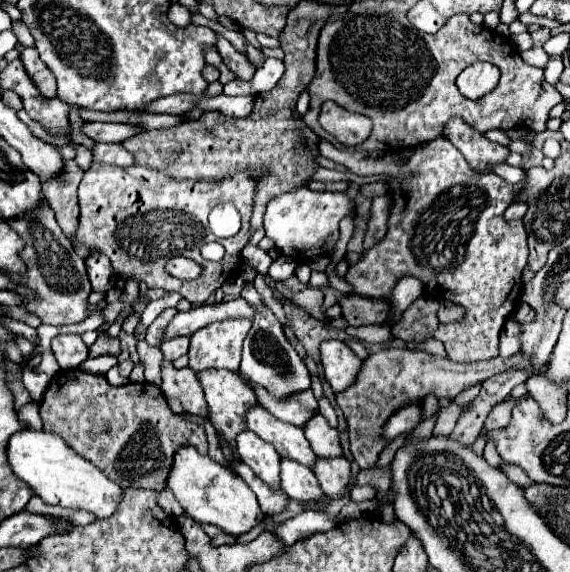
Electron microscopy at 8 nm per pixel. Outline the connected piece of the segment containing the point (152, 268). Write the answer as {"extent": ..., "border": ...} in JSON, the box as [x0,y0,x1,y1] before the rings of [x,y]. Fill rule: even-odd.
{"extent":[76,162,268,302],"border":[[[94,162],[92,168],[84,174],[80,186],[78,186],[78,202],[80,202],[80,228],[76,232],[76,252],[78,256],[86,258],[88,250],[96,250],[106,254],[112,260],[112,268],[116,270],[116,274],[124,276],[124,278],[138,278],[140,282],[144,282],[148,288],[164,288],[164,290],[172,290],[182,294],[186,300],[190,302],[208,302],[210,296],[228,280],[232,278],[232,274],[242,266],[242,248],[250,242],[250,216],[252,216],[252,208],[254,208],[254,192],[256,192],[256,184],[258,180],[268,172],[268,168],[242,168],[242,170],[234,170],[228,172],[222,180],[176,180],[170,178],[162,172],[144,168],[144,166],[132,166],[132,168],[120,168],[120,166],[110,166],[110,164],[98,164]],[[218,202],[234,202],[236,208],[242,214],[242,230],[232,236],[232,238],[216,238],[210,232],[208,226],[208,214],[210,210],[218,204]],[[218,240],[220,244],[224,244],[226,248],[226,256],[222,258],[222,262],[208,262],[200,256],[200,248],[206,242],[214,242]],[[172,256],[186,256],[192,258],[194,262],[198,262],[202,266],[202,274],[194,280],[178,280],[172,276],[166,276],[164,272],[164,264],[166,260],[170,260]]]}

